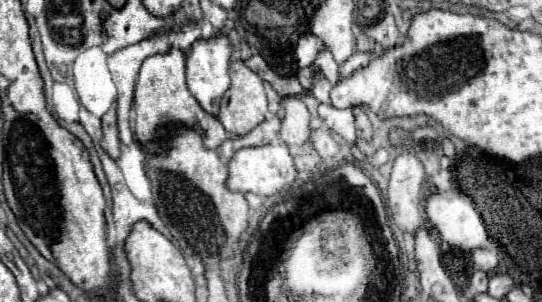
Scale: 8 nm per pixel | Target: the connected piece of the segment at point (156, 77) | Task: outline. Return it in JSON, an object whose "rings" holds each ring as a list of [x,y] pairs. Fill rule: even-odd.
{"rings":[[[171,47],[171,51],[167,51],[167,55],[153,55],[151,59],[143,61],[133,103],[135,103],[135,139],[139,143],[143,143],[145,149],[149,149],[149,151],[161,151],[161,147],[157,143],[153,143],[153,139],[157,135],[165,133],[163,125],[175,123],[175,121],[201,129],[205,133],[207,149],[217,149],[217,147],[221,147],[223,141],[235,139],[235,135],[229,135],[217,117],[207,115],[207,111],[203,111],[203,107],[199,107],[197,99],[189,93],[187,83],[185,83],[185,53],[181,49]]]}

